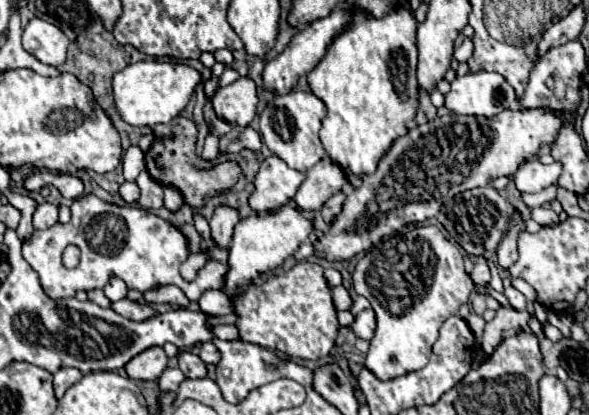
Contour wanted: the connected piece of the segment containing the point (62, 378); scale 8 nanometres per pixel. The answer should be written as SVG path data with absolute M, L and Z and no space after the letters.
M60 368L54 374L54 390L56 390L56 398L62 398L64 392L74 386L78 380L82 378L82 372L76 368Z

